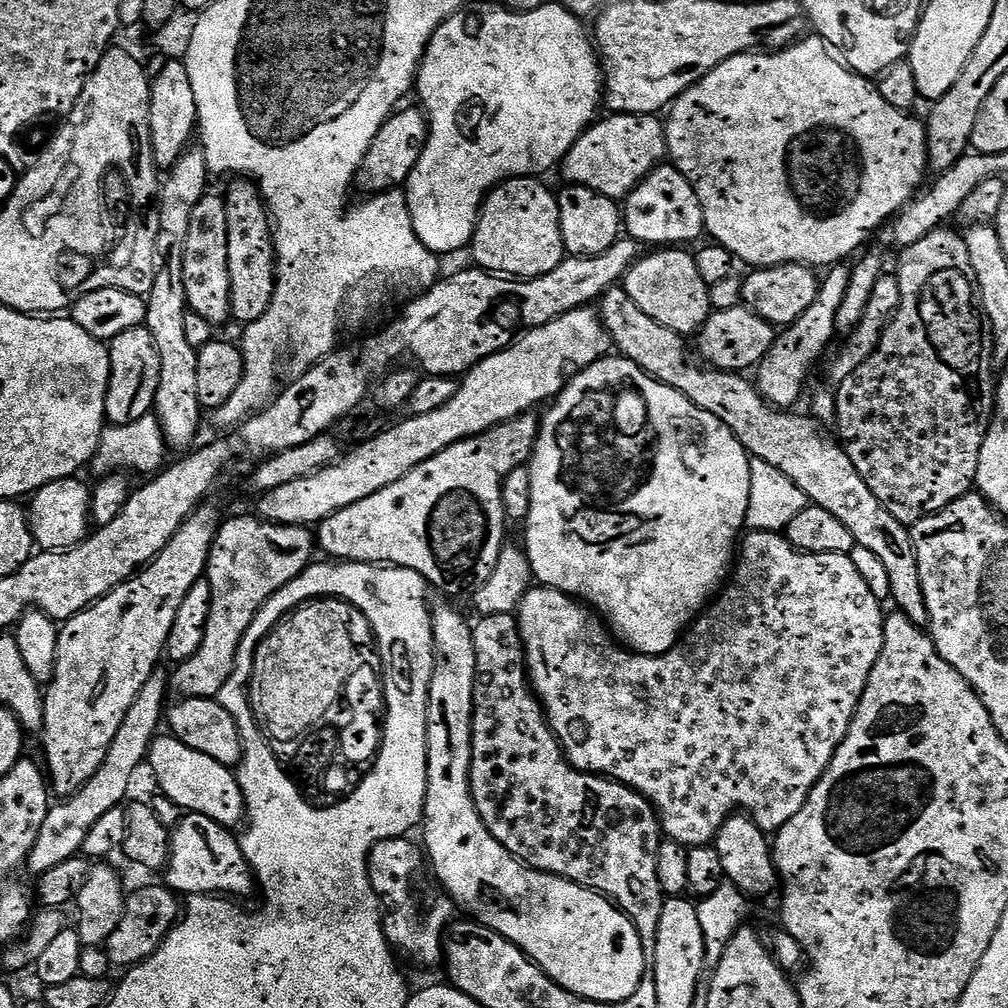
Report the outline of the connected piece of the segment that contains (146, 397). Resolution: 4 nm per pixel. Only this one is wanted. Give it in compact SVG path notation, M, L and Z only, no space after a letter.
M147 326L126 330L118 338L110 341L112 370L108 393L106 394L106 420L109 425L138 422L155 409L158 382L162 374L162 358L158 352L158 342L150 334Z

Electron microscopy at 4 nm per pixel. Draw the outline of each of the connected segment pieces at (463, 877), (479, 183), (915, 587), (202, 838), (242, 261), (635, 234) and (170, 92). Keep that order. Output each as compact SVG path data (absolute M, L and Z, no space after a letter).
M440 604L431 609L432 613L432 653L434 654L434 670L432 671L432 677L430 678L430 686L428 687L428 701L426 702L426 746L428 747L428 781L426 782L426 798L424 799L424 818L422 821L422 829L424 828L424 840L422 839L422 847L426 853L427 859L430 861L430 868L433 868L436 871L436 876L440 879L440 884L443 891L446 893L449 900L452 901L453 905L457 909L460 908L462 911L465 912L465 917L471 918L475 923L479 924L481 928L489 928L491 932L496 932L502 938L506 938L510 941L514 946L518 946L524 953L534 961L537 966L541 970L543 970L548 977L552 979L558 986L562 986L567 992L573 992L575 996L581 996L583 1000L593 1000L594 1002L598 1002L602 1006L614 1006L618 1002L622 1002L623 1000L629 1000L630 997L634 994L634 990L638 990L638 986L642 982L642 974L646 971L646 953L644 951L644 947L642 946L642 937L638 934L638 930L634 926L634 922L631 918L626 915L626 913L621 912L619 908L616 907L615 904L612 903L611 900L608 899L607 896L602 896L598 892L592 892L589 888L583 888L582 886L578 886L574 882L570 882L566 878L562 878L561 876L552 876L549 872L539 872L536 868L531 868L529 864L522 863L521 860L518 859L516 856L512 856L510 854L510 850L506 850L506 846L502 846L502 842L498 842L498 838L494 838L494 834L490 834L490 830L488 827L482 822L482 818L478 814L478 810L476 809L476 803L474 802L474 798L472 797L472 783L470 782L470 766L472 765L472 719L474 718L474 678L476 677L476 655L474 654L474 638L472 637L472 629L473 625L470 623L468 624L468 620L466 617L463 616L462 613L459 612L456 608L451 608L448 604Z
M546 2L538 10L530 10L530 14L518 14L508 8L496 4L476 4L454 13L438 26L438 30L430 38L424 50L424 59L420 61L420 71L416 74L415 95L420 95L419 103L428 117L428 141L418 158L418 166L414 166L408 175L406 195L408 209L414 226L414 234L431 252L460 252L472 243L472 235L476 233L476 224L480 220L480 210L488 198L489 192L497 188L505 180L514 180L517 176L540 178L552 167L559 165L565 154L578 142L578 138L597 119L596 111L602 108L605 99L604 74L602 61L594 47L593 41L584 33L581 17L566 10L559 2Z
M623 287L605 292L598 301L598 311L619 355L633 360L649 376L690 398L694 406L714 414L714 418L721 420L736 435L738 442L742 442L749 457L770 462L770 466L782 470L782 474L786 474L798 490L805 492L815 507L830 510L830 514L854 534L859 547L878 554L882 566L886 566L886 574L890 574L891 599L896 600L895 607L904 612L910 622L927 625L926 598L918 578L918 558L911 531L898 522L878 498L874 498L870 486L866 486L843 447L835 439L827 440L825 429L818 426L811 415L799 416L796 410L773 407L760 395L756 384L747 380L747 375L702 366L693 349L692 352L688 349L689 341L679 332L666 330L666 326L654 322L650 314L638 310L638 302L634 302Z
M189 812L181 815L180 823L170 832L170 855L166 869L167 887L177 894L188 892L189 897L201 894L223 894L228 898L240 898L236 896L248 896L254 888L254 873L252 865L248 863L244 852L240 848L239 839L234 835L233 829L223 828L214 818L206 818L197 812Z
M247 178L231 181L228 192L223 193L226 202L228 245L230 246L230 300L231 319L241 320L241 325L253 324L272 305L276 289L276 246L274 224L260 194L260 189Z
M665 162L655 168L646 179L625 196L622 201L622 228L631 239L640 241L645 246L688 246L691 240L696 240L705 235L704 215L702 206L698 202L698 194L694 186L671 163Z
M169 58L162 74L150 80L150 142L157 169L170 170L176 165L193 143L199 123L198 102L194 102L188 68L183 59Z

